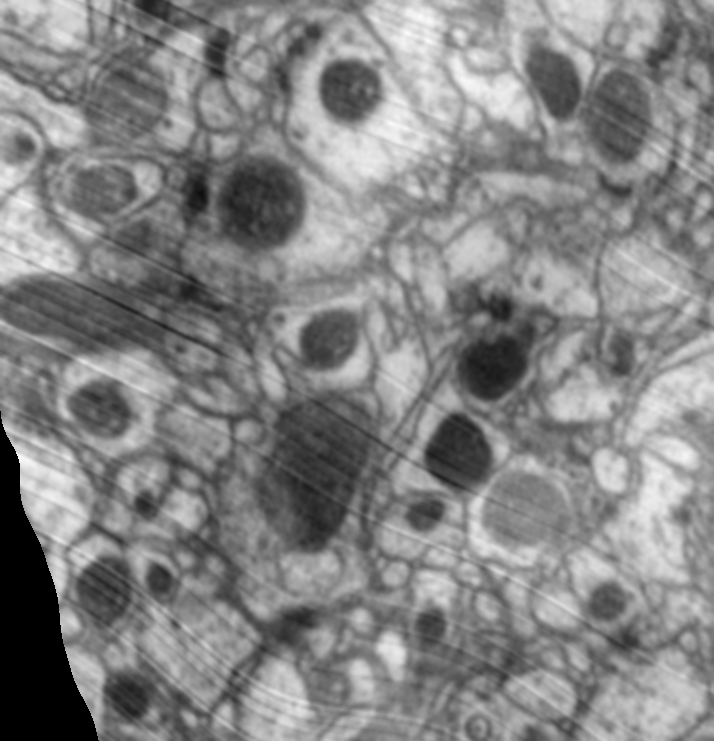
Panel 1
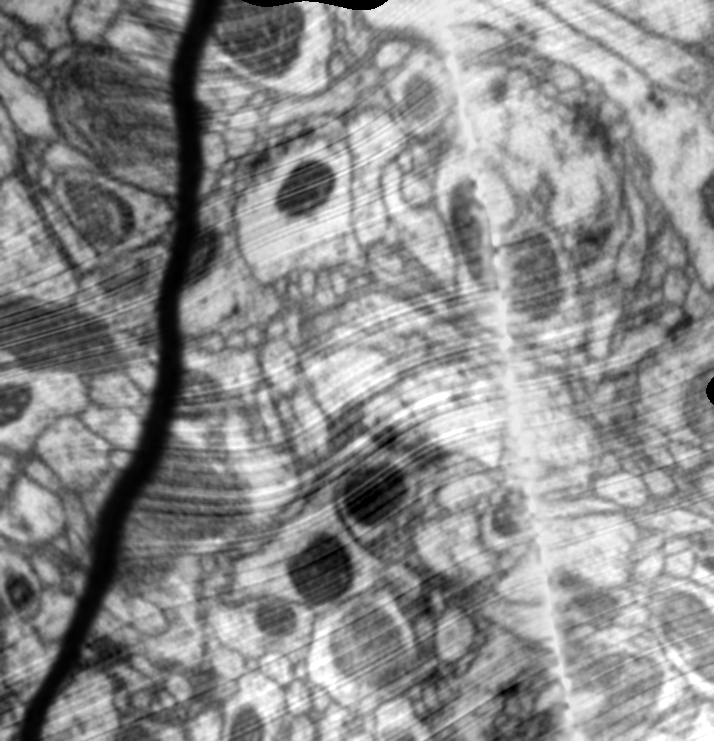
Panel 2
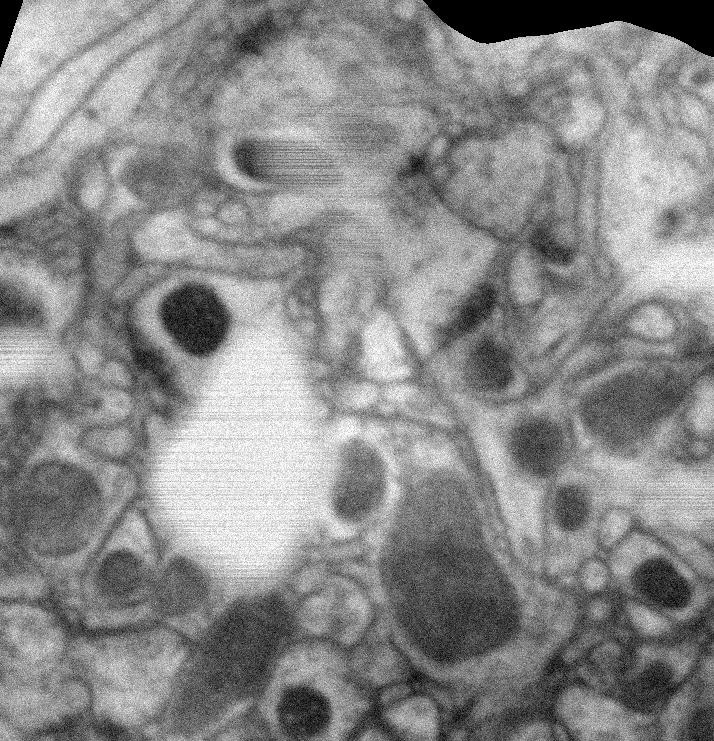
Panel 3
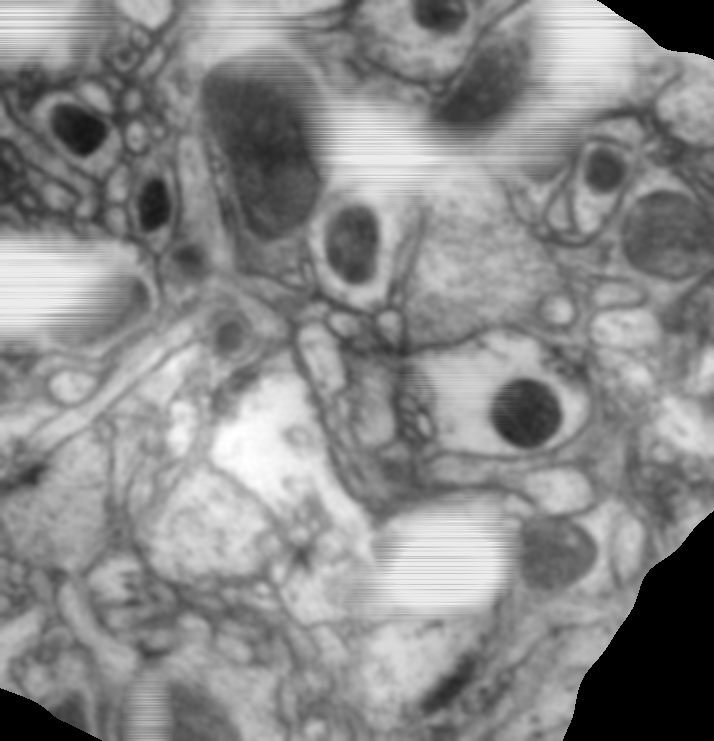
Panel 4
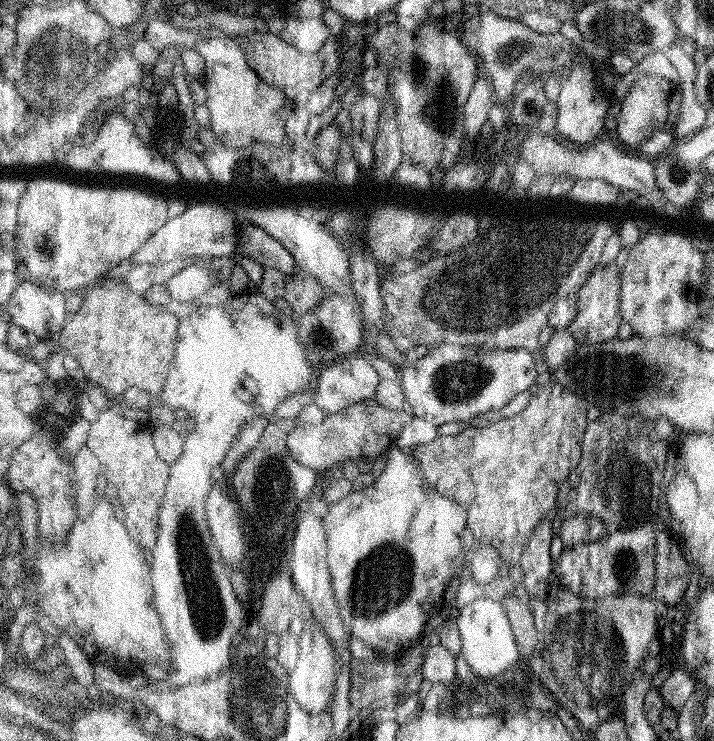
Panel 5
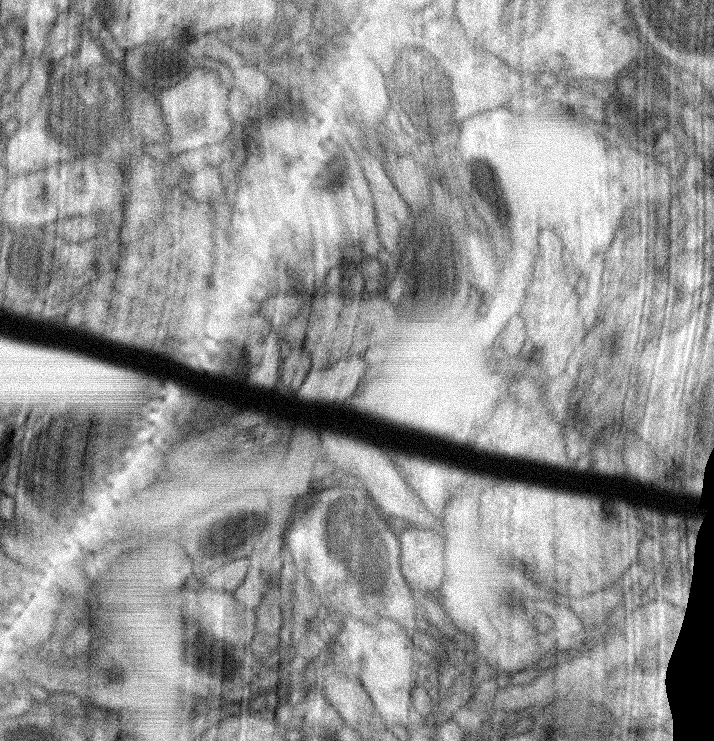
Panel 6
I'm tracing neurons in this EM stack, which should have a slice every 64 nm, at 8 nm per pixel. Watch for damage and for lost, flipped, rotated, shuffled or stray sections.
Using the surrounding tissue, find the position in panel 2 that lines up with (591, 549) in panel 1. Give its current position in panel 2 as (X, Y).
(403, 705)

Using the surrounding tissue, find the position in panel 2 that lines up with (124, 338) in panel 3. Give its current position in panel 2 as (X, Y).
(277, 139)

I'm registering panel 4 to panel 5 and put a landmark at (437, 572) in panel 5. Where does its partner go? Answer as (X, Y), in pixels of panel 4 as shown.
(546, 361)

